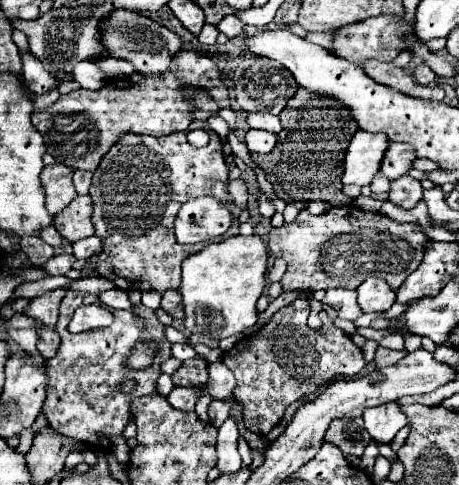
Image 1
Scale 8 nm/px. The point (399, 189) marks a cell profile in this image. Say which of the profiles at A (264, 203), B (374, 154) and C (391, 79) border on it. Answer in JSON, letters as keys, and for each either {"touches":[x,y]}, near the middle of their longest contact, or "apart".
{"A":"apart","B":"apart","C":"apart"}

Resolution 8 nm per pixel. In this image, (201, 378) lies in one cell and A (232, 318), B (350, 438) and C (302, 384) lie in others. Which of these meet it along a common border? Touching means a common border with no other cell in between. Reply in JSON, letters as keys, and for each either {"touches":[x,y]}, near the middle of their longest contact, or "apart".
{"A":"apart","B":"apart","C":"apart"}

